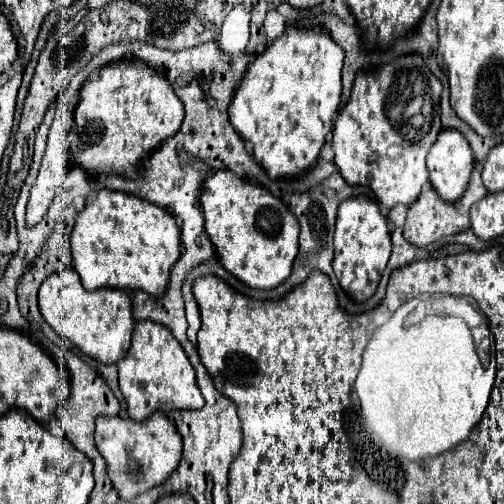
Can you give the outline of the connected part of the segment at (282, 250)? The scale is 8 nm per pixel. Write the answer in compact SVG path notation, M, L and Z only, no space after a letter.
M218 170L204 180L200 204L216 256L230 274L250 288L262 290L276 288L290 276L292 262L298 254L300 228L290 208L272 196L268 188L240 178L230 170Z

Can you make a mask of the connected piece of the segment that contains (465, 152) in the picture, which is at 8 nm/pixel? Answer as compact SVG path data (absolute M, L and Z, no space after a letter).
M444 128L428 152L428 170L438 196L446 202L458 200L466 190L472 166L474 154L464 134L456 128Z

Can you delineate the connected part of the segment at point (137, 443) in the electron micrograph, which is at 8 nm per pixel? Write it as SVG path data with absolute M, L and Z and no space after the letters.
M154 412L146 420L134 420L134 418L122 418L122 416L98 416L96 418L96 446L102 458L106 460L106 472L112 480L114 490L122 500L132 500L154 486L162 484L180 464L182 460L182 436L178 436L178 430L174 428L174 422L164 412Z

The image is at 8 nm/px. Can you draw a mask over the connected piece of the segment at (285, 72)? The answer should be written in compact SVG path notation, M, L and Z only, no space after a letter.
M292 26L280 38L270 42L264 52L256 54L256 58L248 64L242 82L234 92L228 114L236 132L244 140L250 140L256 162L268 172L270 178L296 176L306 172L306 168L310 168L310 164L314 164L318 158L320 148L326 142L326 134L332 130L332 116L340 106L342 62L344 50L334 42L328 28Z

